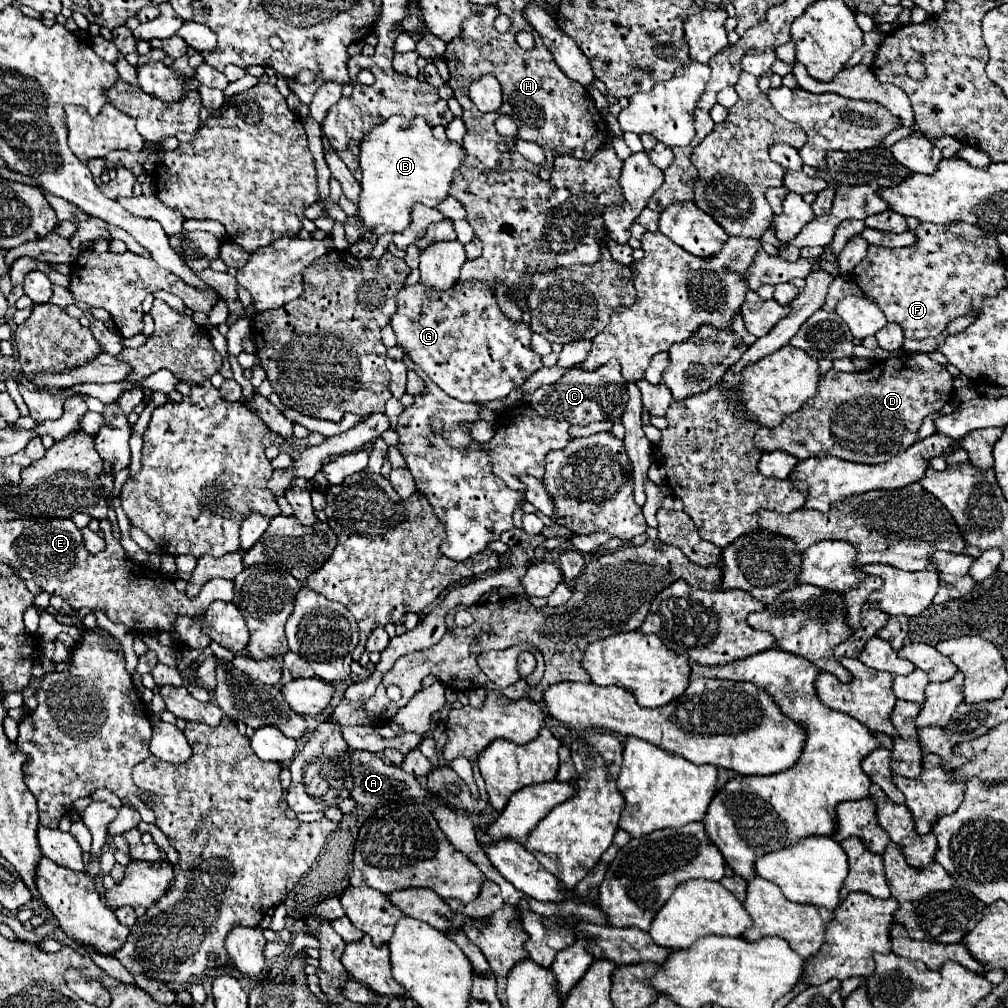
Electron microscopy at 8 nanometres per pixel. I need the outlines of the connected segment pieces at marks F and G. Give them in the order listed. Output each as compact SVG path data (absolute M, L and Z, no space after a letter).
M921 223L917 229L917 243L901 249L887 249L869 245L867 257L855 265L851 271L851 279L861 287L865 295L869 295L885 313L887 321L899 323L907 339L925 339L937 337L949 321L975 311L981 313L981 305L985 297L993 297L997 289L1007 287L1005 283L1005 261L997 247L995 233L979 229L969 223L955 225L933 225Z
M465 281L455 283L447 291L423 289L421 283L403 287L397 293L397 311L389 323L397 335L397 345L403 347L405 355L411 357L429 379L443 389L447 395L467 401L467 403L485 403L493 399L507 397L517 385L521 385L529 375L543 367L541 355L531 351L529 341L533 331L525 321L509 319L497 303L497 297L483 285L483 281Z

